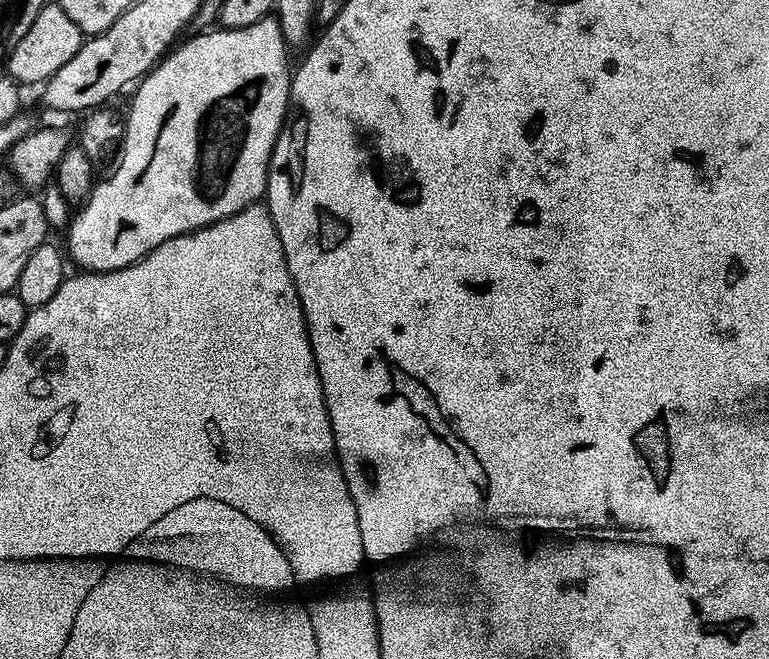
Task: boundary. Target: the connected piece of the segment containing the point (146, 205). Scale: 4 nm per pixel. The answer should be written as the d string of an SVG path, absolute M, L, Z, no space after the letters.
M275 18L259 20L254 26L245 28L221 27L220 32L208 32L205 36L192 36L181 48L173 47L157 63L156 67L139 81L140 89L132 100L132 109L126 112L124 125L124 143L118 153L120 165L105 180L97 179L91 192L79 205L78 211L71 217L68 225L66 252L77 264L77 269L85 273L113 272L119 268L138 262L148 252L153 252L159 244L175 236L184 236L188 232L196 232L200 228L210 226L219 220L230 218L244 208L257 203L268 190L268 166L272 163L272 151L280 136L281 128L285 127L286 117L290 111L290 67L288 68L289 49L284 43L284 35L280 23Z

